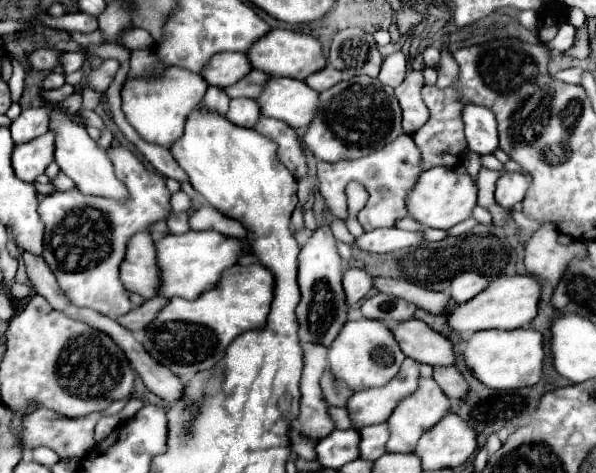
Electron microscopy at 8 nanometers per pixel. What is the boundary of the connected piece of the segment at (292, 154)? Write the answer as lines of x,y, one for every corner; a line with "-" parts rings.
261,117
253,129
263,137
269,137
273,143
277,143
277,157
289,169
289,173
295,175
295,179
303,179
307,175
303,147
299,143
299,149
297,149
297,133
287,123

